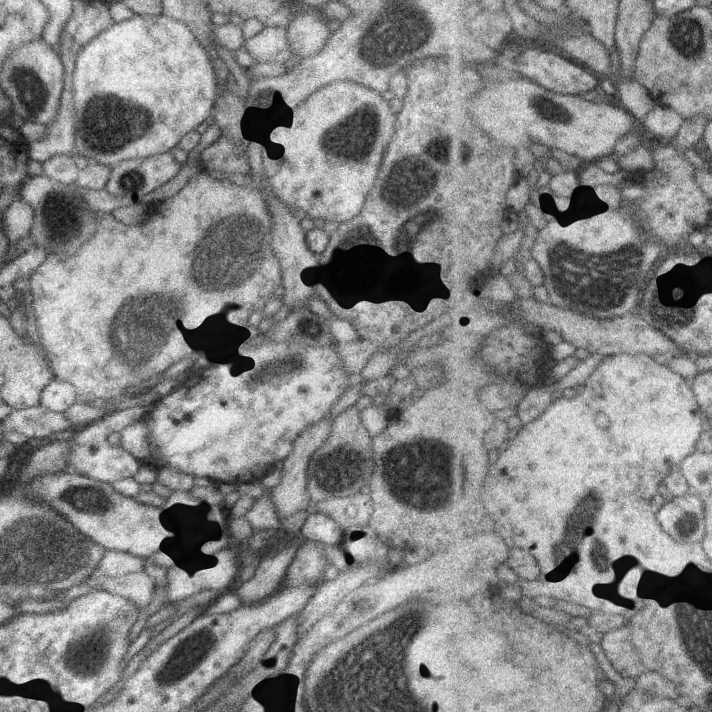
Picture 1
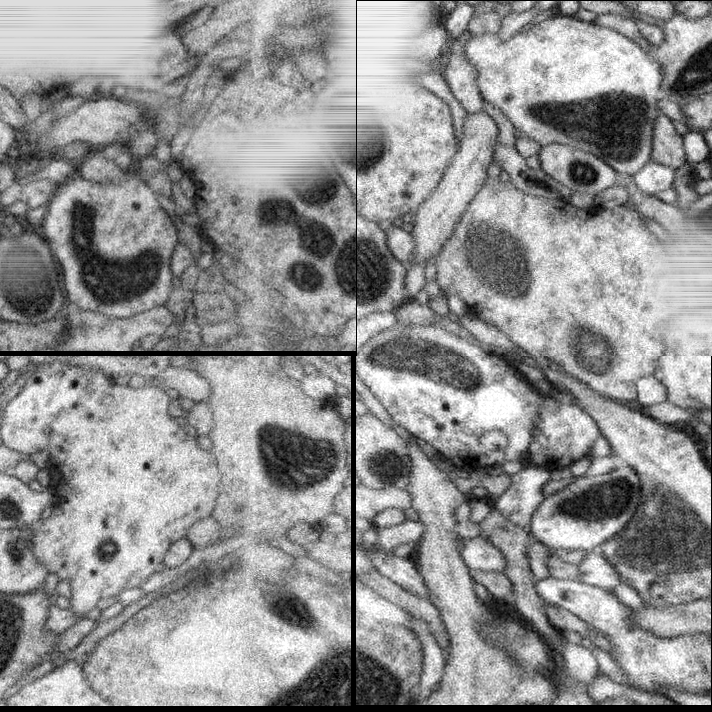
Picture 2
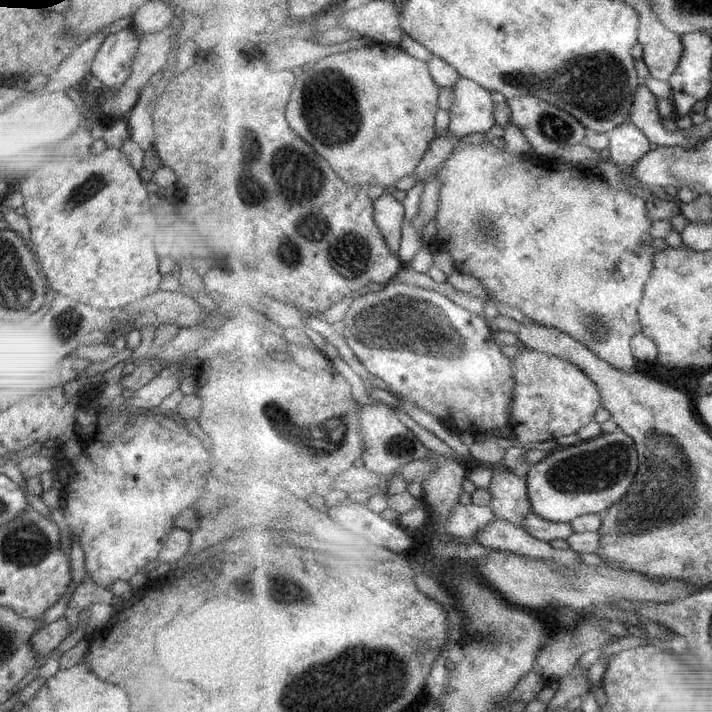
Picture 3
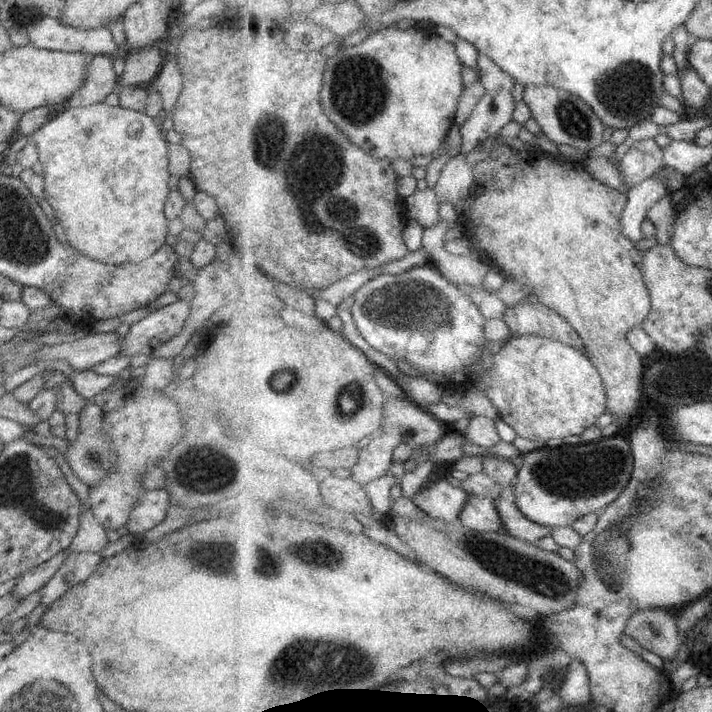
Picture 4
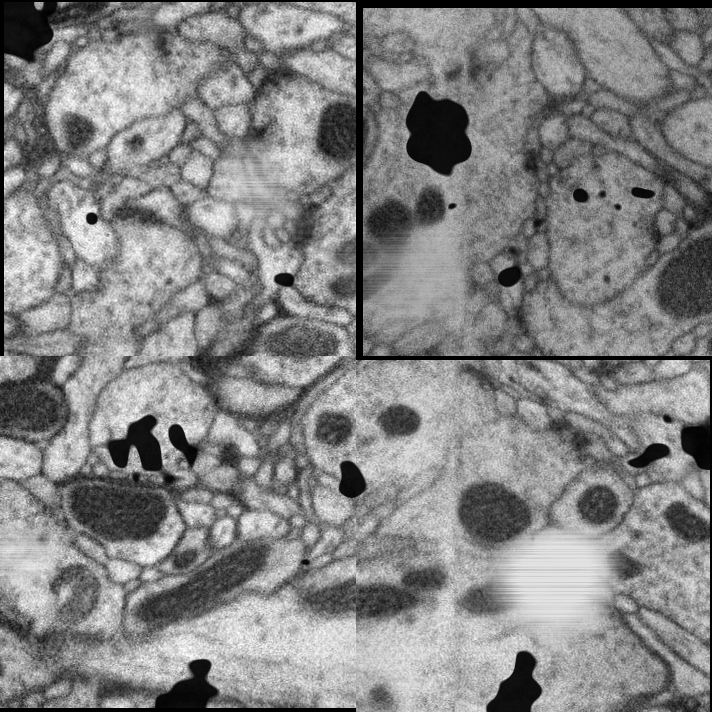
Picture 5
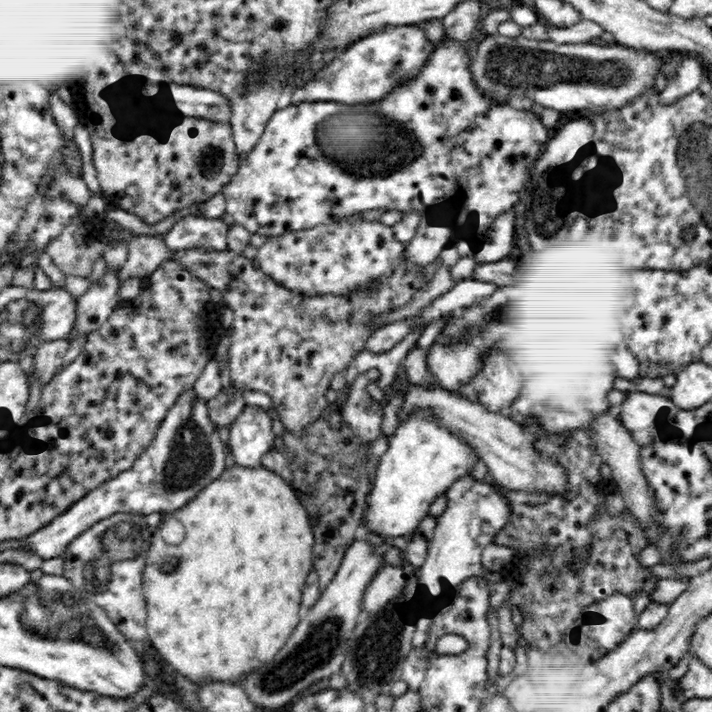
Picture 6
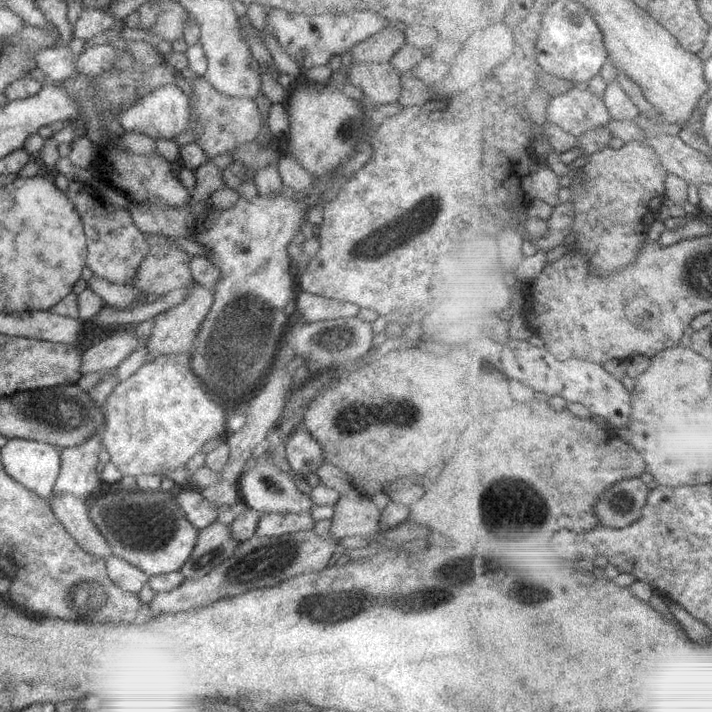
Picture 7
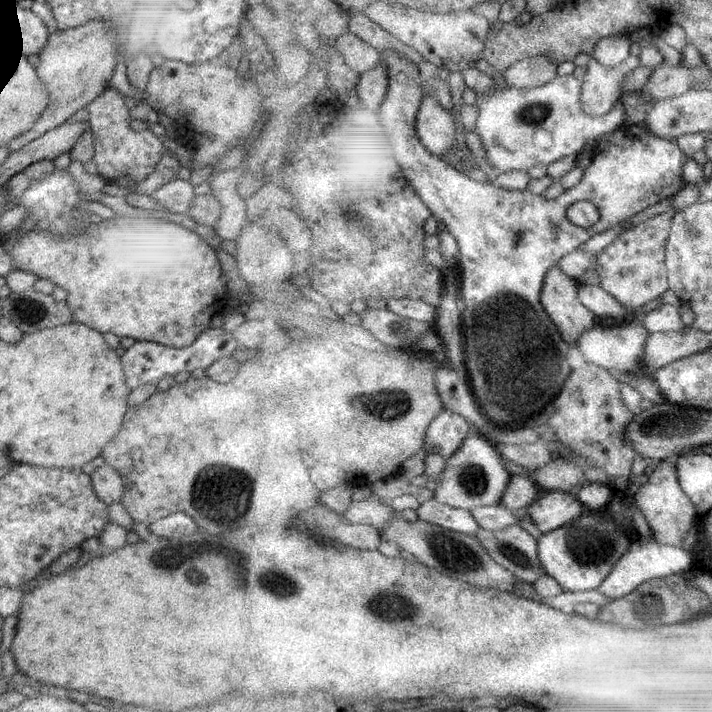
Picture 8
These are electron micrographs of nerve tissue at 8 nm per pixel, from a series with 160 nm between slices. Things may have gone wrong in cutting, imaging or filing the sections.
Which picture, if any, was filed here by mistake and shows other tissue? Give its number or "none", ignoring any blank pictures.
6

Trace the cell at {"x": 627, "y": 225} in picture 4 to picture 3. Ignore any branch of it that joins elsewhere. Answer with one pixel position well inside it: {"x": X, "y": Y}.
{"x": 705, "y": 169}

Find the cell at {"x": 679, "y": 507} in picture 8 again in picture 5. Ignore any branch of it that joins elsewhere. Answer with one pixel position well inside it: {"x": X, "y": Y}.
{"x": 153, "y": 262}

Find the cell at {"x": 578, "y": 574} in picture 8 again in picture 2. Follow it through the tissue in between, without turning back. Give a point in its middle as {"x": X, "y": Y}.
{"x": 592, "y": 509}

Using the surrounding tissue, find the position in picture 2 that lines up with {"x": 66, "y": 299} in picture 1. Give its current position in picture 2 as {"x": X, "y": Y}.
{"x": 646, "y": 300}

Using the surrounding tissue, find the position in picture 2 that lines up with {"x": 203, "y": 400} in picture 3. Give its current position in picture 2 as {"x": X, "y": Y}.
{"x": 207, "y": 409}

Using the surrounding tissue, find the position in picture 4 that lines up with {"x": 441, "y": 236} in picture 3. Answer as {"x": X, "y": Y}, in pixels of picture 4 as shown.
{"x": 450, "y": 226}

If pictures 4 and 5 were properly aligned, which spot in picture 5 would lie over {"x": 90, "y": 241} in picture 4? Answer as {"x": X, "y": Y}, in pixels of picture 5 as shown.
{"x": 618, "y": 295}

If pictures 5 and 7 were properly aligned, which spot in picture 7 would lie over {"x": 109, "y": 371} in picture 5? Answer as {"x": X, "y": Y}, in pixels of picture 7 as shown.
{"x": 130, "y": 376}

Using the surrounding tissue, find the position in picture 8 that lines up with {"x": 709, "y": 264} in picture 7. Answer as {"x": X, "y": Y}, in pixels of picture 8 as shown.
{"x": 39, "y": 240}

